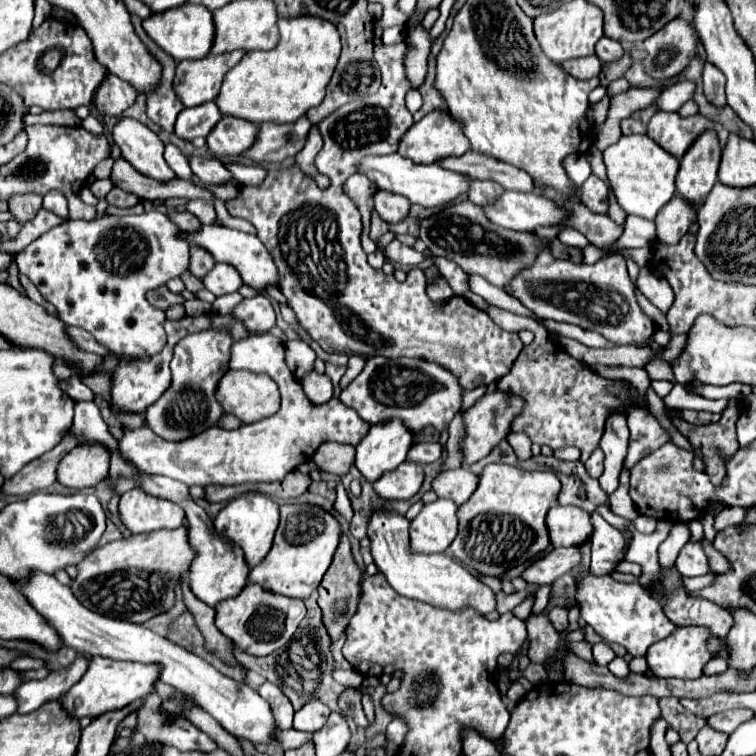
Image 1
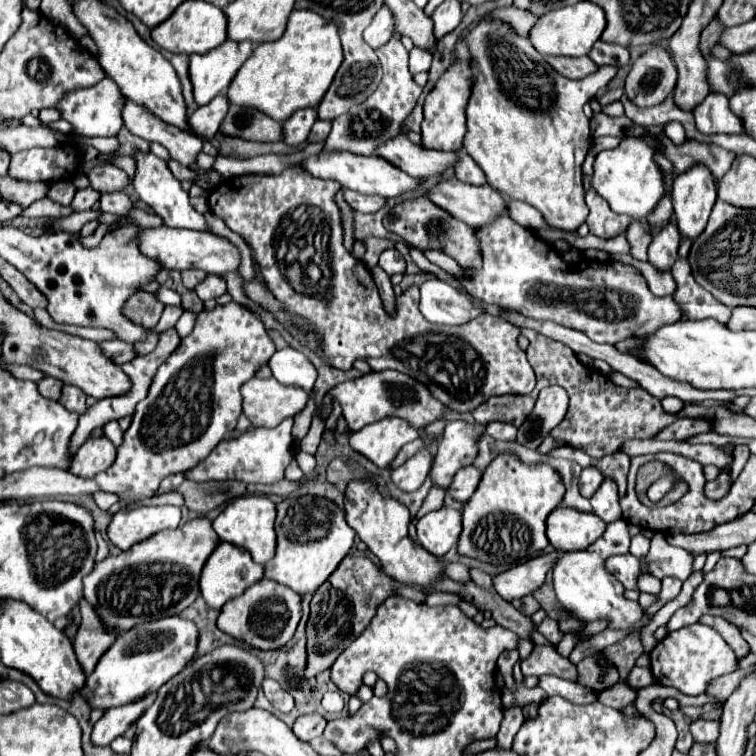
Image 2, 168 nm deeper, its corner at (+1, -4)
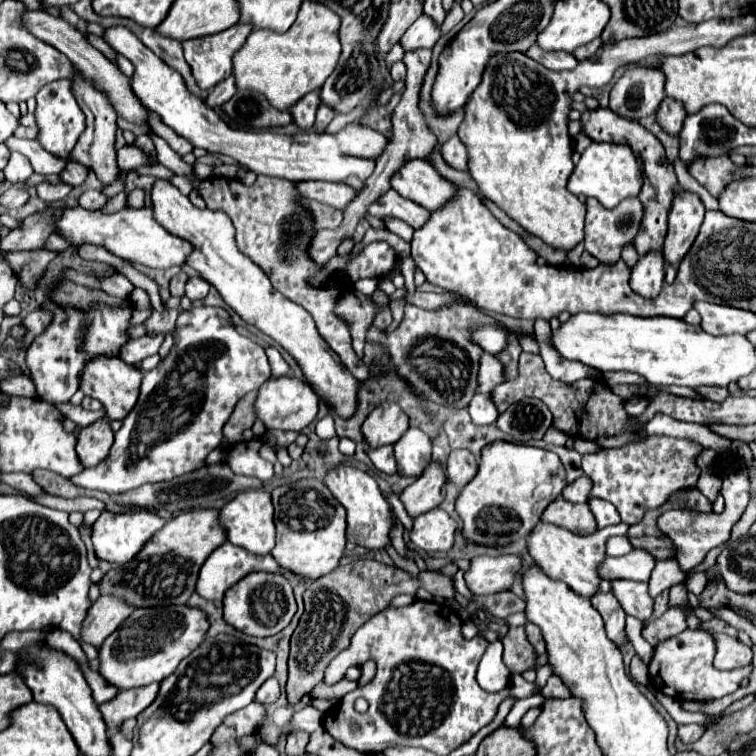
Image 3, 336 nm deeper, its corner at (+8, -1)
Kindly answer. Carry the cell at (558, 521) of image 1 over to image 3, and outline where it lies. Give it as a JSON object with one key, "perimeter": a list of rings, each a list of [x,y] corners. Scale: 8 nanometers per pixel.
{"perimeter":[[[558,496],[552,504],[546,506],[542,514],[542,522],[568,528],[570,532],[576,532],[582,536],[588,536],[598,528],[588,504],[572,504],[562,496]]]}

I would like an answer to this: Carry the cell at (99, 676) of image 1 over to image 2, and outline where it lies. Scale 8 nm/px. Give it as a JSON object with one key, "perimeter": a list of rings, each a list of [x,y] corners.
{"perimeter":[[[179,615],[165,617],[151,623],[137,623],[129,631],[119,631],[117,641],[99,659],[95,671],[87,677],[81,689],[83,699],[97,709],[111,709],[133,703],[147,693],[157,691],[163,683],[183,671],[195,657],[199,629],[193,621]]]}

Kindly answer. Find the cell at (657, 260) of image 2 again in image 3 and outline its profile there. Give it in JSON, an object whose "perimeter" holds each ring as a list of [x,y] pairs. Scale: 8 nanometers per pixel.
{"perimeter":[[[662,250],[648,252],[648,256],[640,256],[630,276],[630,286],[634,288],[634,292],[646,298],[656,298],[664,282],[664,266],[666,264]]]}

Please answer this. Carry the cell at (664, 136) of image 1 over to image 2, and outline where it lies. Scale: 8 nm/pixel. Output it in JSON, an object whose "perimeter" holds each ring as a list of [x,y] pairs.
{"perimeter":[[[659,133],[659,139],[663,139],[663,147],[667,147],[667,159],[671,159],[675,173],[685,173],[693,165],[705,165],[711,171],[715,183],[719,183],[733,163],[731,151],[725,151],[717,145],[685,141],[677,147],[663,133]]]}

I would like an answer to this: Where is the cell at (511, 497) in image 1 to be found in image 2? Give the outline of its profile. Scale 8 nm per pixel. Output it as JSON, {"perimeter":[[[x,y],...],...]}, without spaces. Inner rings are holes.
{"perimeter":[[[513,451],[499,453],[483,471],[477,491],[465,503],[459,553],[507,567],[535,557],[549,545],[545,537],[545,519],[563,501],[563,495],[563,479],[549,463],[525,463]],[[535,527],[537,537],[533,535]],[[531,545],[537,545],[535,553],[529,549]]]}

